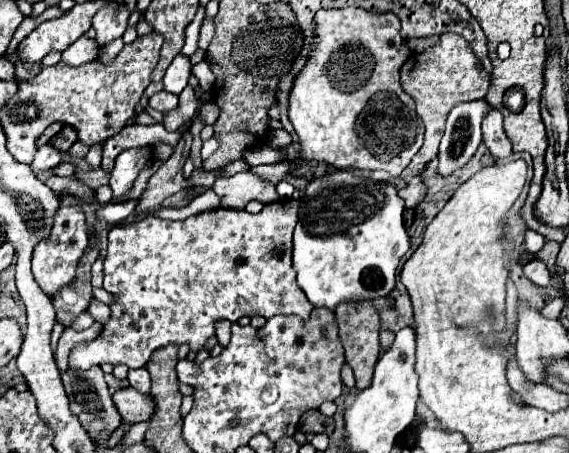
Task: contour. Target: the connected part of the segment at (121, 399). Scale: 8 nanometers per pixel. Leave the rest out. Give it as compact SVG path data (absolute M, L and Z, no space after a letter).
M122 388L112 398L114 398L114 404L116 404L122 420L128 424L150 420L152 414L156 412L154 398L150 394L142 394L134 388Z

